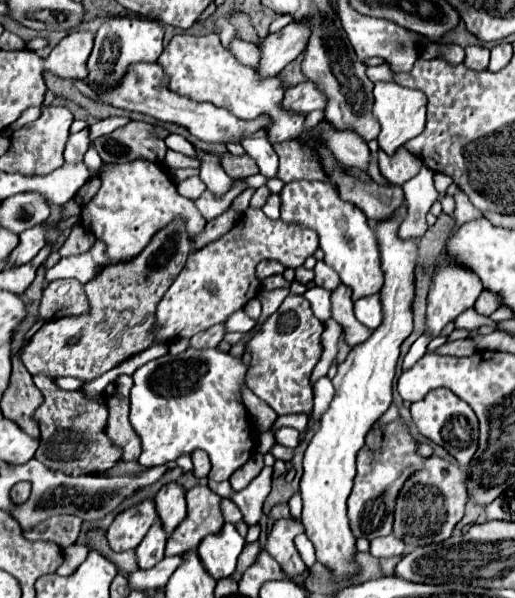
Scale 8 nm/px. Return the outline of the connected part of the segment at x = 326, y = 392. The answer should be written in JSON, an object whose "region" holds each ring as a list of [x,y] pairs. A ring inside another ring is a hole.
{"region":[[[327,376],[321,377],[313,385],[313,412],[312,418],[309,420],[306,428],[306,432],[309,431],[317,421],[320,420],[321,416],[329,408],[330,402],[334,397],[334,386],[331,379]]]}

